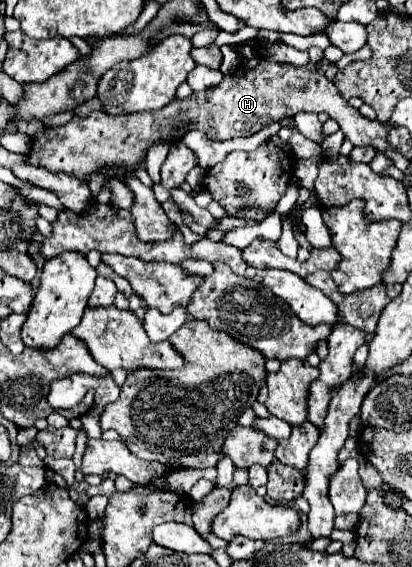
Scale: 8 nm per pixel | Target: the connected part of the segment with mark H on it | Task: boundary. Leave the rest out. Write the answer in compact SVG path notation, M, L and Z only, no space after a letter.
M253 58L249 62L243 62L233 74L223 76L221 84L215 88L209 88L205 92L193 92L185 100L173 100L161 110L147 110L147 112L137 112L137 114L125 114L125 116L109 116L105 112L89 112L85 118L73 116L65 126L57 128L39 128L33 136L33 146L29 150L29 164L33 166L43 166L49 172L67 172L75 174L75 178L89 180L93 172L103 168L105 164L109 166L121 166L125 164L129 172L133 172L133 166L145 158L149 146L153 146L159 140L179 140L183 138L189 130L203 130L211 140L231 140L237 136L251 136L259 132L261 128L277 122L279 118L293 116L291 112L325 112L329 114L335 122L339 122L341 132L345 134L347 140L353 142L353 146L373 146L375 150L387 150L391 148L387 144L387 126L377 122L377 120L367 120L359 114L359 110L351 108L349 102L345 102L335 88L333 82L325 78L323 72L317 70L315 64L305 64L305 66L291 66L291 64L275 64L267 62L263 58Z

